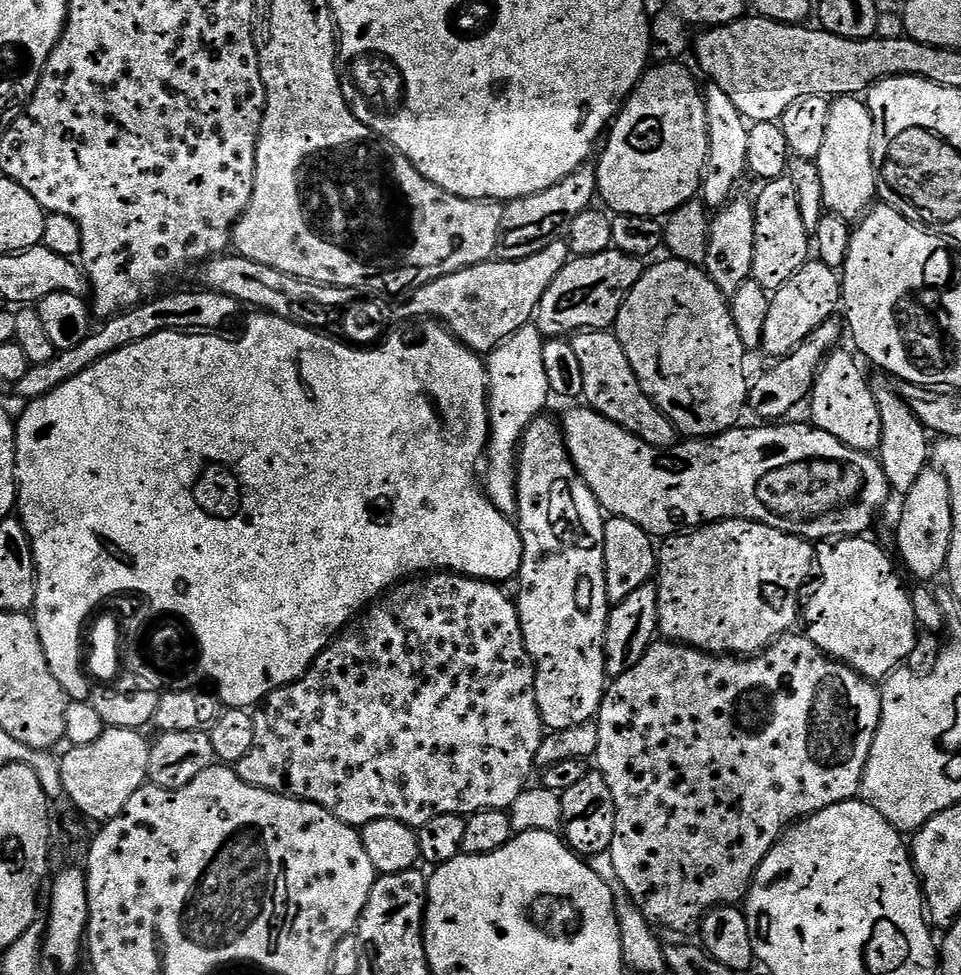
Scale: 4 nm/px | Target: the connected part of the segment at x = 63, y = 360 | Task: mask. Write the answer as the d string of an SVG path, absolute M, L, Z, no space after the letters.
M168 292L146 300L126 312L105 319L104 324L97 327L86 338L86 342L74 346L74 350L57 352L54 362L46 366L29 366L26 375L14 386L14 392L21 396L21 401L37 400L50 390L62 386L62 382L70 382L70 378L78 378L82 370L86 370L94 362L130 346L134 342L142 342L142 338L150 338L159 332L187 332L189 334L216 334L242 312L242 306L234 298L226 298L221 292Z

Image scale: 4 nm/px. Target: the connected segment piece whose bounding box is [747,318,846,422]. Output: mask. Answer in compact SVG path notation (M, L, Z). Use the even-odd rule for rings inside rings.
M833 318L822 322L807 336L789 356L777 359L760 377L751 381L748 389L747 407L760 422L780 422L788 416L800 403L807 401L812 395L812 387L816 385L816 375L824 367L824 361L831 352L837 351L840 335L845 335L846 328L839 319Z

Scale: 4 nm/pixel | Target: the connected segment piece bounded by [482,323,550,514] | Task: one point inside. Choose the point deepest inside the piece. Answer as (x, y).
(516, 394)

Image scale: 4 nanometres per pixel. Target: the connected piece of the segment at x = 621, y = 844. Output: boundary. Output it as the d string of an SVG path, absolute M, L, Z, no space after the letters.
M785 634L763 652L747 658L702 652L679 642L654 642L646 654L642 654L642 662L638 662L638 666L626 670L626 674L615 677L607 685L604 701L600 703L594 721L598 730L594 763L602 778L606 778L610 794L614 794L616 833L610 855L614 870L618 870L618 878L622 886L626 886L628 896L654 926L673 928L676 932L688 932L691 928L693 931L713 908L739 905L752 889L758 866L789 826L823 808L860 796L860 783L880 725L880 688L873 681L859 676L847 664L827 656L821 648L814 646L814 642L808 640L807 635L796 635Z

